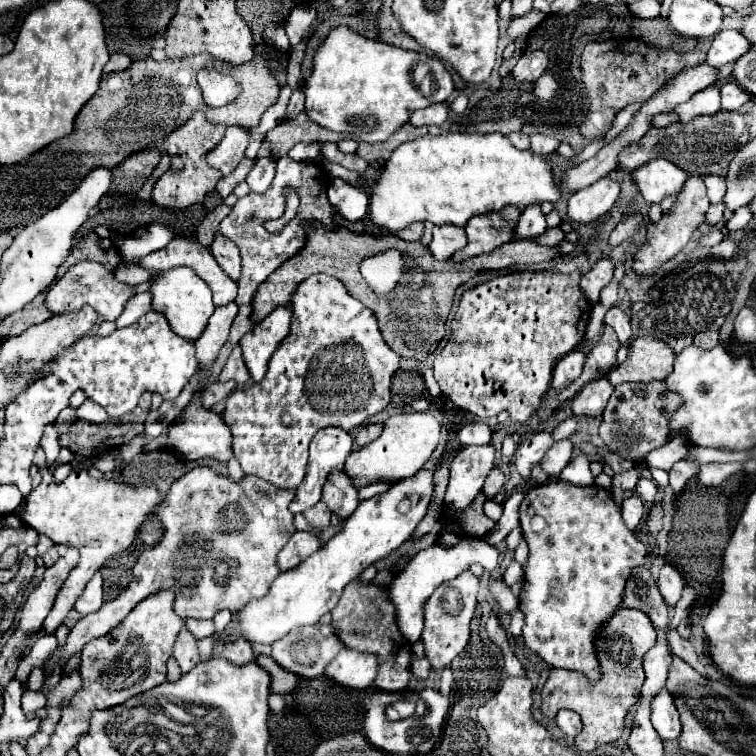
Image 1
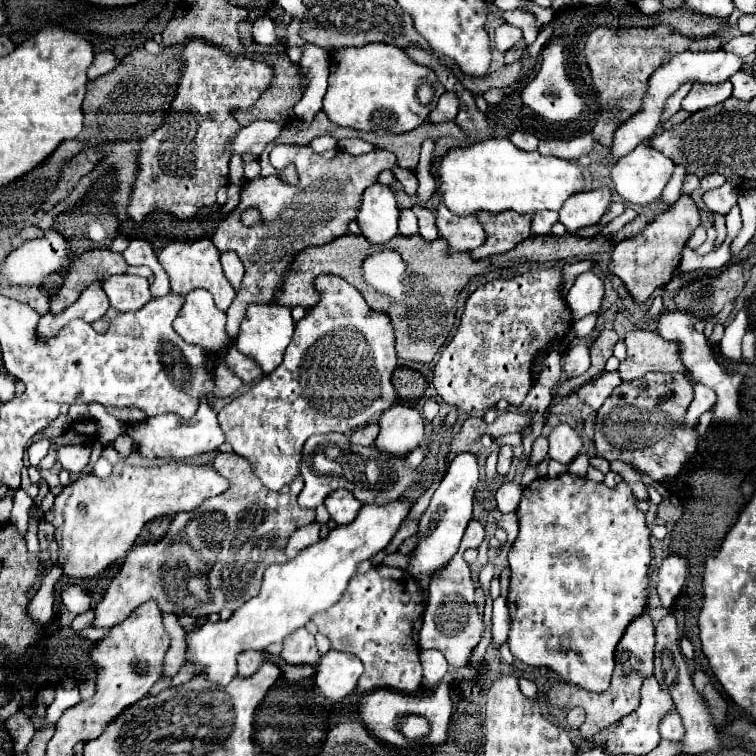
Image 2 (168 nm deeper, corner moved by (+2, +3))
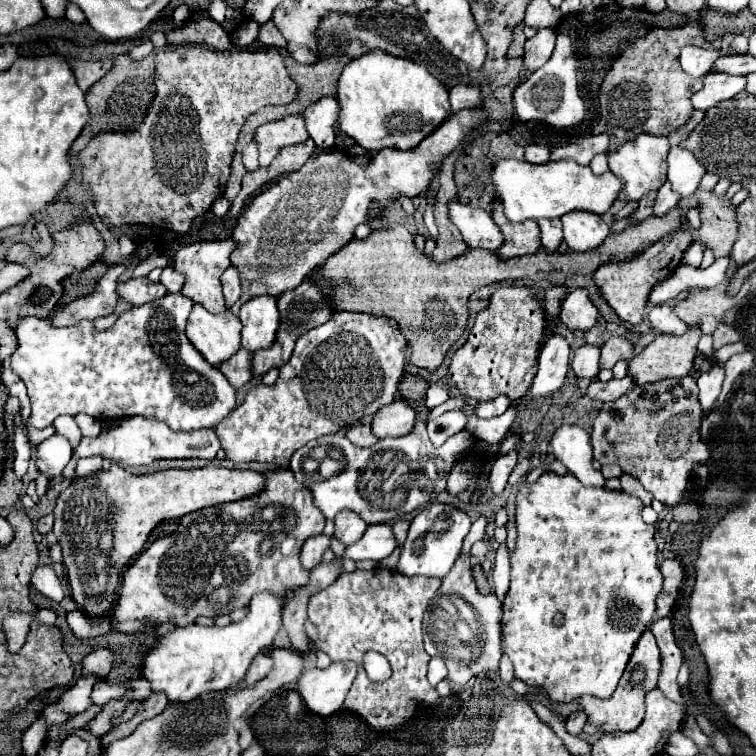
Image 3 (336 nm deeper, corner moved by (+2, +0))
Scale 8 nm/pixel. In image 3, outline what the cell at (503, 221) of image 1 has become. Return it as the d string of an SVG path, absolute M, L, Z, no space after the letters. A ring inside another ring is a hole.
M494 203L492 219L494 219L494 223L500 227L500 231L504 235L504 243L496 251L496 255L500 259L528 255L528 253L536 253L540 249L540 229L538 229L536 221L512 223L502 213L500 203Z

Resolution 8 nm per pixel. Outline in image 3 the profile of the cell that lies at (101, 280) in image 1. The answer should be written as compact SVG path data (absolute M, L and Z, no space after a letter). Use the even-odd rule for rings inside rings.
M138 277L138 279L128 279L124 283L118 283L118 297L128 301L130 305L144 305L150 301L160 299L166 289L162 283L152 283L148 277Z

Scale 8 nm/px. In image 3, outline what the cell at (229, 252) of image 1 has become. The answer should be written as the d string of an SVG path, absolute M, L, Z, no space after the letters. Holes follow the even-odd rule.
M228 267L222 273L222 287L224 287L224 299L226 299L226 307L230 307L232 303L238 301L240 293L242 293L242 285L240 285L240 271L236 267Z

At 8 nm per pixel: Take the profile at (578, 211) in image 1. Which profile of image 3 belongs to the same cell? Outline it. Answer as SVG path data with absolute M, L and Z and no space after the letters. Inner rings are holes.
M570 211L562 215L564 241L572 251L588 251L598 247L610 233L608 223L590 211Z

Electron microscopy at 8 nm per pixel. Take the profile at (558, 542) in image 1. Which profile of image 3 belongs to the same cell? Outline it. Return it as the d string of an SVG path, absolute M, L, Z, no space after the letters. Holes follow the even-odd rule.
M544 473L536 483L528 485L522 483L518 497L516 497L516 549L510 557L512 561L512 579L510 589L506 593L506 599L502 603L502 647L508 653L508 657L514 663L514 675L528 685L540 685L548 691L548 697L552 701L568 703L572 699L578 699L582 695L596 695L600 699L612 697L616 691L618 679L624 673L624 667L632 655L634 643L640 639L642 631L648 627L650 621L656 617L656 597L662 591L662 573L658 569L658 549L654 541L654 527L642 521L642 501L638 497L632 497L624 491L608 491L604 487L584 487L572 473L556 475L556 473Z

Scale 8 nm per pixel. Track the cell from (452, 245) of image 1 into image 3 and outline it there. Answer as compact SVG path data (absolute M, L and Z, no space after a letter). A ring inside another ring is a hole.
M454 199L448 203L448 209L452 223L460 229L468 247L478 247L486 251L496 251L500 247L502 233L488 211L464 205Z

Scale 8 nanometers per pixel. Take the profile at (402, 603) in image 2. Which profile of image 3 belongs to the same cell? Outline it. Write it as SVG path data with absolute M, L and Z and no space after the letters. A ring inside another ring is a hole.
M372 569L372 571L354 571L354 573L342 573L332 587L316 593L310 597L308 603L308 619L316 625L318 629L318 639L314 641L314 647L328 653L332 661L354 661L358 665L358 675L346 695L344 707L358 713L364 717L374 729L394 729L408 721L416 713L418 703L432 705L438 699L436 689L428 683L426 679L426 665L430 657L426 655L422 647L422 617L426 613L426 607L430 599L434 597L436 589L440 587L440 579L434 577L406 577L400 575L394 569ZM366 651L378 651L382 653L390 667L392 667L392 677L384 683L374 683L368 679L364 667L362 667L362 657Z

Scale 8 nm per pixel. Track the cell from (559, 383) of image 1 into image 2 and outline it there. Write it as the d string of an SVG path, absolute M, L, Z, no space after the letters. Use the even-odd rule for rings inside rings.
M576 342L564 354L564 370L572 378L572 376L580 376L588 368L590 368L590 350L584 342Z

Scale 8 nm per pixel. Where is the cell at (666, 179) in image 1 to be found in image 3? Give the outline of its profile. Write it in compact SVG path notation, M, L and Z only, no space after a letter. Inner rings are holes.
M638 135L634 141L624 143L616 153L608 153L610 171L624 183L622 195L626 201L640 201L648 191L658 191L666 183L666 157L670 143L666 137Z

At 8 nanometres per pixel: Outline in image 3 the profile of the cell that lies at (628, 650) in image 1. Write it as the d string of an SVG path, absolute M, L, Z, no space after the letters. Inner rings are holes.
M646 629L640 637L640 641L634 645L634 653L626 665L626 671L618 683L618 689L610 699L598 699L592 695L580 697L580 707L588 715L584 733L596 735L596 733L608 733L608 731L632 731L636 729L644 719L644 695L646 691L656 687L656 679L660 673L660 651L656 645L656 639L650 629Z

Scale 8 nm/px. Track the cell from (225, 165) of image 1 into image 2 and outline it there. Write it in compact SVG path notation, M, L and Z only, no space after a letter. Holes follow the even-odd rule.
M252 122L250 126L240 128L240 132L234 136L232 150L234 154L240 154L240 156L242 154L260 156L264 148L280 136L282 128L284 126L278 122Z

